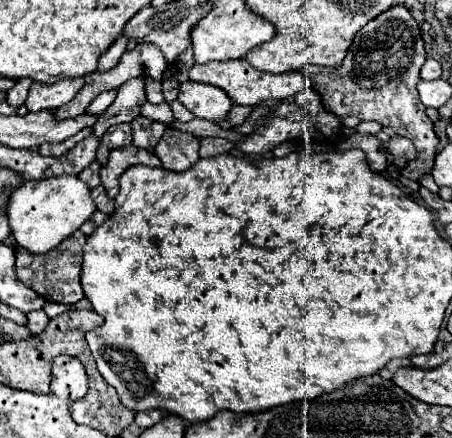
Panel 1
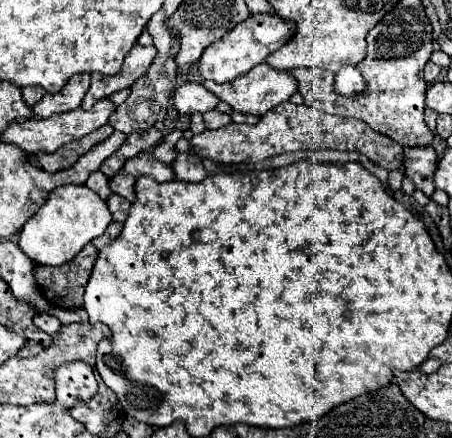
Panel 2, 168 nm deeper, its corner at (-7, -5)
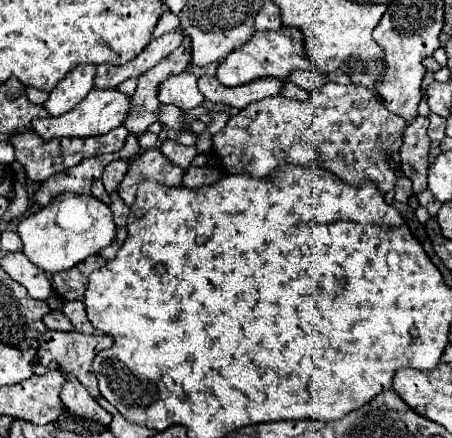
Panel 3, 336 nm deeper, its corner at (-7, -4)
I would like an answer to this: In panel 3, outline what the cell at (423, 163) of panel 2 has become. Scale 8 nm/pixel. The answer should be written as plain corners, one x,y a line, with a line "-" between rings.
416,116
404,130
404,144
400,148
400,162
402,172
412,180
414,194
426,190
428,180
428,150
430,150
430,138
426,134
428,130
428,118

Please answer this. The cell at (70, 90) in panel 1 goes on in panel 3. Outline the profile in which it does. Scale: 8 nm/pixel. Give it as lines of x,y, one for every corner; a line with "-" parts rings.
92,64
76,66
74,70
70,70
64,80
60,80
60,84
50,92
50,98
44,104
50,116
62,116
70,112
78,102
82,102
94,88
94,74
96,66

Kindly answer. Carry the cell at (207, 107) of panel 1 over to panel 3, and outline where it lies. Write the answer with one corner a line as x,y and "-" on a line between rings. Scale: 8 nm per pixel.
182,72
178,76
170,76
160,84
158,100
164,104
174,104
182,110
192,110
204,102
204,96
200,96
196,76

